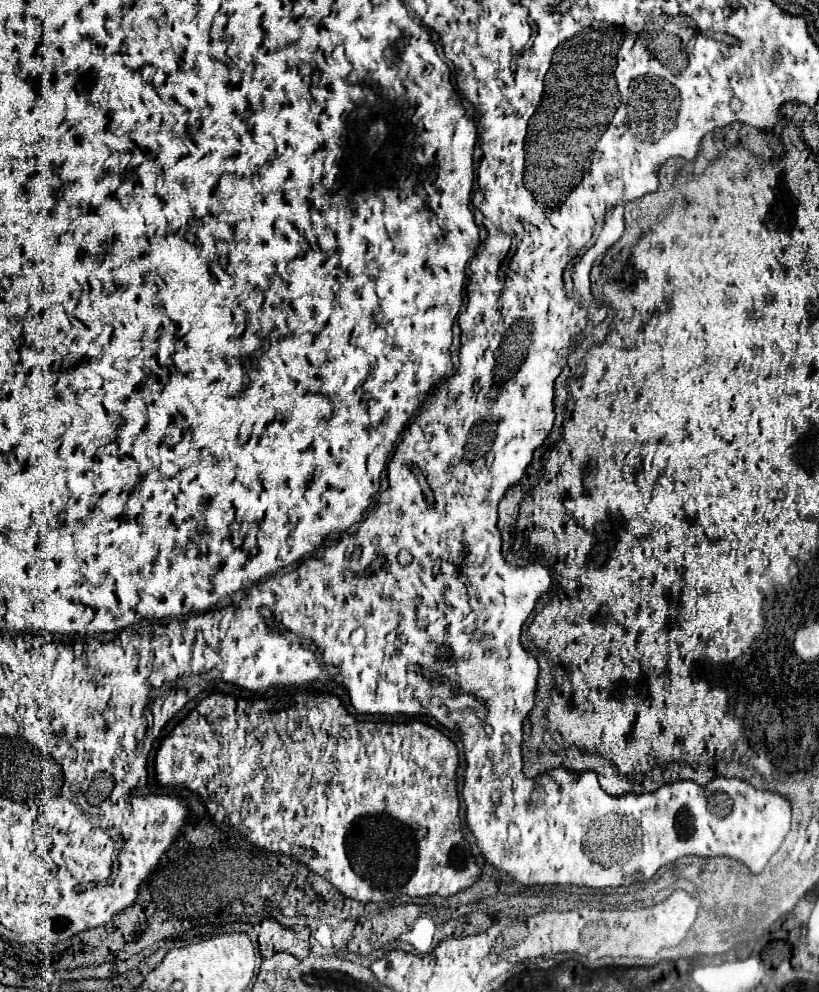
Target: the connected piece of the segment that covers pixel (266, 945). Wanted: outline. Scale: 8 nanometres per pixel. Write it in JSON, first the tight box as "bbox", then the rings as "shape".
{"bbox":[259,919,311,959],"shape":[[[263,919],[261,921],[261,931],[259,931],[259,949],[261,955],[267,959],[279,951],[289,951],[295,939],[301,939],[305,935],[305,939],[309,939],[311,931],[305,925],[303,929],[295,931],[289,927],[279,925],[275,919]]]}

